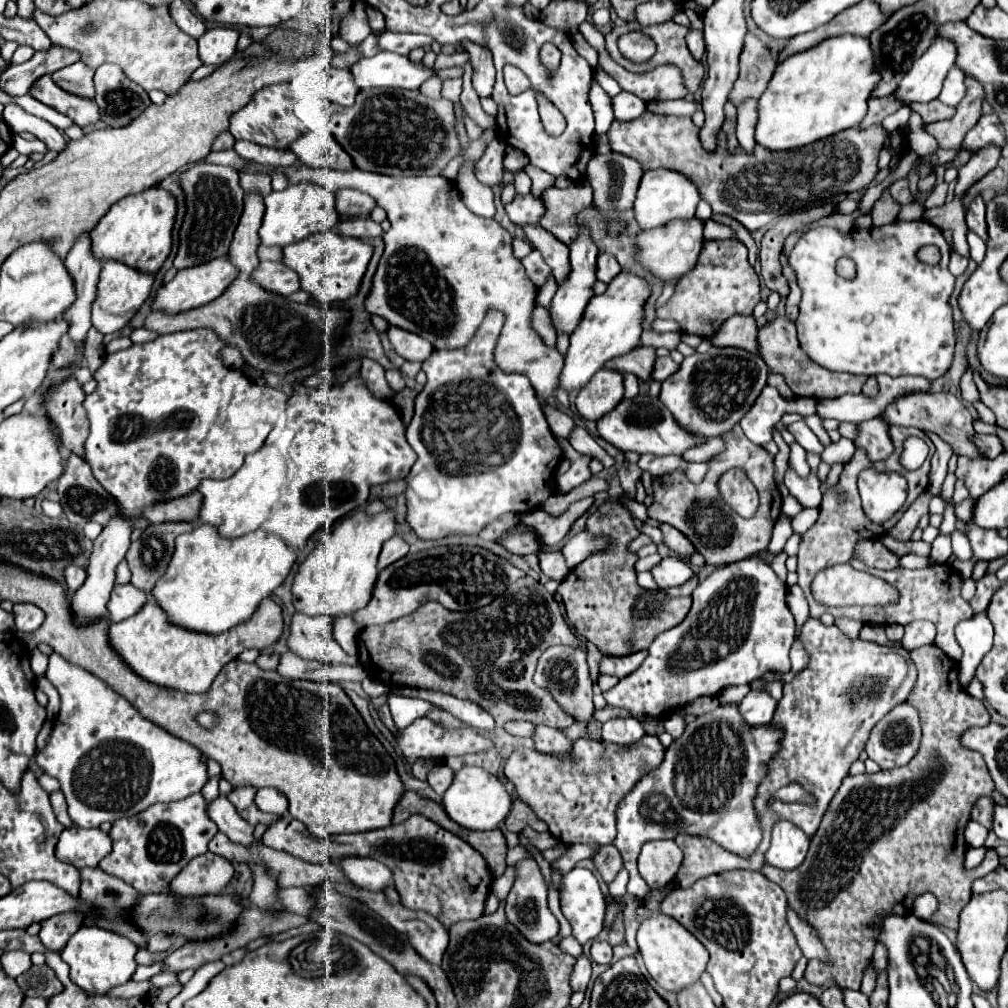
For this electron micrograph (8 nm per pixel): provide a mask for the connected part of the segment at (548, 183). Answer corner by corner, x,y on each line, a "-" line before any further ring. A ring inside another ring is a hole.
527,165
527,167
525,167
525,173
527,173
527,175
531,177
531,181
533,181
533,187
531,187
533,197
539,197
547,187
553,187
553,183
555,183
555,177
553,177
551,173
545,173
545,171
541,171
541,169
533,167
533,165

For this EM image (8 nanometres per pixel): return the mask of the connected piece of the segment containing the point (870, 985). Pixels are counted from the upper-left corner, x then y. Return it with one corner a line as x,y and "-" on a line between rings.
869,965
865,971
865,977
863,977
863,983
861,983
861,993
865,993
869,997
873,993
873,989
875,989
875,973
873,973
873,967

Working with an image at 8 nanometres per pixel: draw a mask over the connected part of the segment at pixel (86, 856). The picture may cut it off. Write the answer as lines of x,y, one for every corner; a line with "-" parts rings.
65,829
57,841
57,859
77,869
97,867
97,863
111,851
111,839
101,829

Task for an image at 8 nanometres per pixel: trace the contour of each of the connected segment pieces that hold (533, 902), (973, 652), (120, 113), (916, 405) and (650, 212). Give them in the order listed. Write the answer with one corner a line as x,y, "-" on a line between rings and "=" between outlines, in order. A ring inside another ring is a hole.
521,859
521,861
517,861
515,871
517,871
515,883
513,883
513,887
509,891
509,897
505,901
507,919
521,931
521,935
525,935
533,943
543,943
543,941
553,939
559,931
559,923
557,923
555,915
549,911
547,883
541,875
541,869
539,869
537,861
535,859
=
979,613
973,619
959,623
955,627
955,637
963,649
963,657
959,661
959,681
967,687
977,665
993,645
993,625
985,613
=
101,65
95,71
95,91
99,105
99,121
107,127
129,125
147,105
147,91
129,81
117,65
=
907,393
907,397
897,397
897,401
893,401
893,405
889,405
883,415
891,425
917,427
921,431
939,435
953,449
955,455
965,455
969,459
985,457
981,451
977,451
977,445
973,441
975,429
973,429
973,417
969,409
951,393
=
655,169
655,171
643,173
639,189
637,189
633,213
635,213
635,221
639,223
641,229
655,229
655,227
667,225
673,219
693,217
697,203
699,203
699,191
685,175
667,171
667,169

